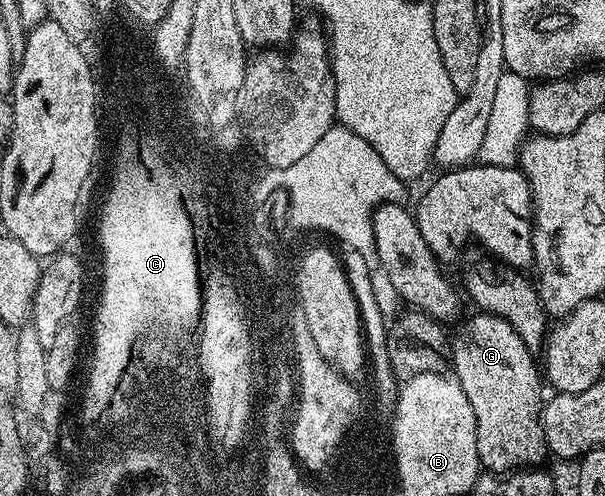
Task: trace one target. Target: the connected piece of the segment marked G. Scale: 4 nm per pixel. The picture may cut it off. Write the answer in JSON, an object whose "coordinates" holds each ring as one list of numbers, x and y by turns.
{"coordinates":[[479,311,478,316,474,316,471,320,466,320,462,324,462,329,452,336,452,374,460,382,460,386,464,390,464,394,468,394,468,402,472,406,472,414,476,414,476,450,478,451,478,463,483,469,489,470,494,474,505,474,515,470,529,470,535,466,541,465,542,459,547,459,548,449,546,447,546,439,544,438,544,430,542,429,542,406,544,403,544,395,542,396,542,388,544,389,544,380,540,375,540,368,534,365,535,353,526,345,524,338,520,338,520,334,516,334,516,330,512,330,512,326,504,318,495,316,493,312]]}

